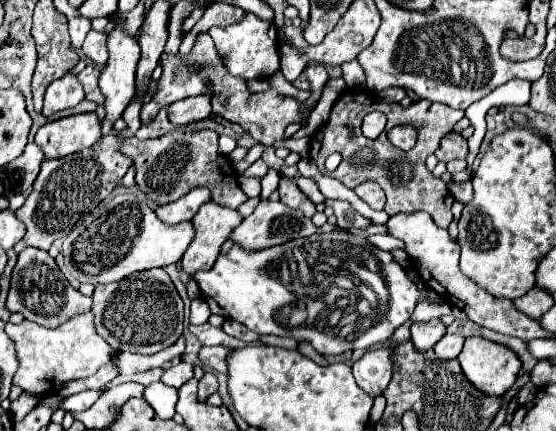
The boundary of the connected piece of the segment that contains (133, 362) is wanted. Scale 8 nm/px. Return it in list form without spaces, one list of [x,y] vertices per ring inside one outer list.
[[[181,337],[175,345],[167,347],[167,351],[159,351],[155,355],[137,355],[137,353],[119,353],[119,371],[123,375],[133,375],[139,371],[147,371],[153,367],[161,367],[165,361],[171,361],[173,357],[183,355],[185,351],[185,339]]]

